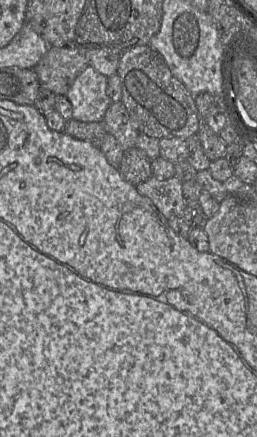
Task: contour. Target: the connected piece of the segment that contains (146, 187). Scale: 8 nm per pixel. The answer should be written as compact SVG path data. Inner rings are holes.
M152 176L135 187L154 204L165 219L183 217L186 202L182 192L182 181L178 178L158 179Z

